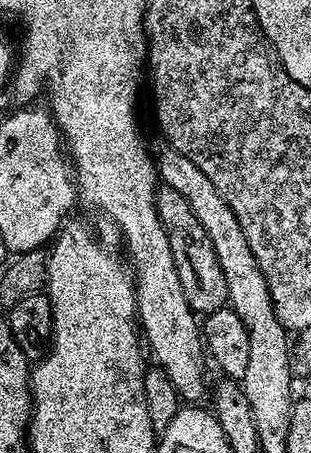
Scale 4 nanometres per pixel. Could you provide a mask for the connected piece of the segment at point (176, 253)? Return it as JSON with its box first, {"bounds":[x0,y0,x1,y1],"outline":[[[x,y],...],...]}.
{"bounds":[155,185,228,316],"outline":[[[160,185],[155,192],[155,207],[157,216],[165,228],[165,236],[169,236],[169,249],[173,252],[173,264],[177,264],[177,277],[181,280],[181,288],[185,292],[185,300],[189,304],[189,308],[195,311],[196,315],[206,316],[228,305],[225,272],[221,270],[217,252],[213,250],[213,244],[205,232],[205,228],[201,226],[197,216],[193,216],[193,212],[189,208],[189,200],[185,200],[185,196],[181,196],[181,192],[177,192],[177,188]]]}

